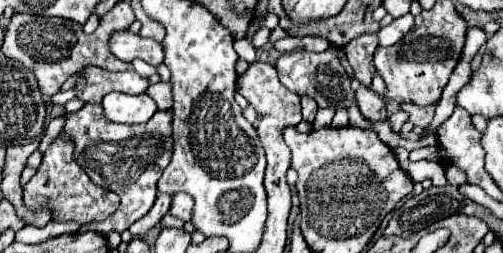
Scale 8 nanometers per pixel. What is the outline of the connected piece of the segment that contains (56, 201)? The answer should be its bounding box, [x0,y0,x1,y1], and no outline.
[24,132,120,224]

